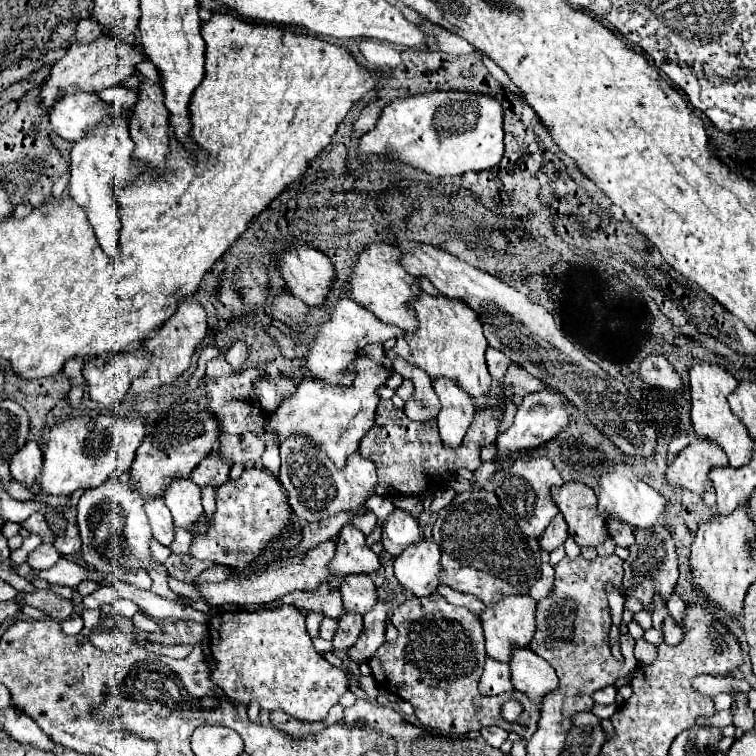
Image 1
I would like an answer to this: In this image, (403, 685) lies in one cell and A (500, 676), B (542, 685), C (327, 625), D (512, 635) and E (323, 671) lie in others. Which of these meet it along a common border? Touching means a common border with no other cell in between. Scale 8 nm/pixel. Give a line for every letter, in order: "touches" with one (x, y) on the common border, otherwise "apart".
A: touches (479, 680)
B: touches (526, 695)
C: apart
D: touches (483, 634)
E: apart

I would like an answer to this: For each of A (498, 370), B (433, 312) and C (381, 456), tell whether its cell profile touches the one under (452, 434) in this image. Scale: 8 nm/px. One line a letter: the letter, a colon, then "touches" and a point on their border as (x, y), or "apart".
A: apart
B: touches (460, 387)
C: touches (463, 436)

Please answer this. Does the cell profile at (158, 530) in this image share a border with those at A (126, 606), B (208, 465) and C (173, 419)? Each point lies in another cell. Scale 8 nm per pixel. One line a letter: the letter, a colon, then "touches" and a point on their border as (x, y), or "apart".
A: apart
B: apart
C: touches (151, 497)

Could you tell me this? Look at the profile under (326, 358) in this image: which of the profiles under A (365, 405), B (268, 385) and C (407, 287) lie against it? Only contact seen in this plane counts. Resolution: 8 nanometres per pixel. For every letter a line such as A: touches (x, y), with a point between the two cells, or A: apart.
A: touches (339, 384)
B: apart
C: touches (373, 313)

